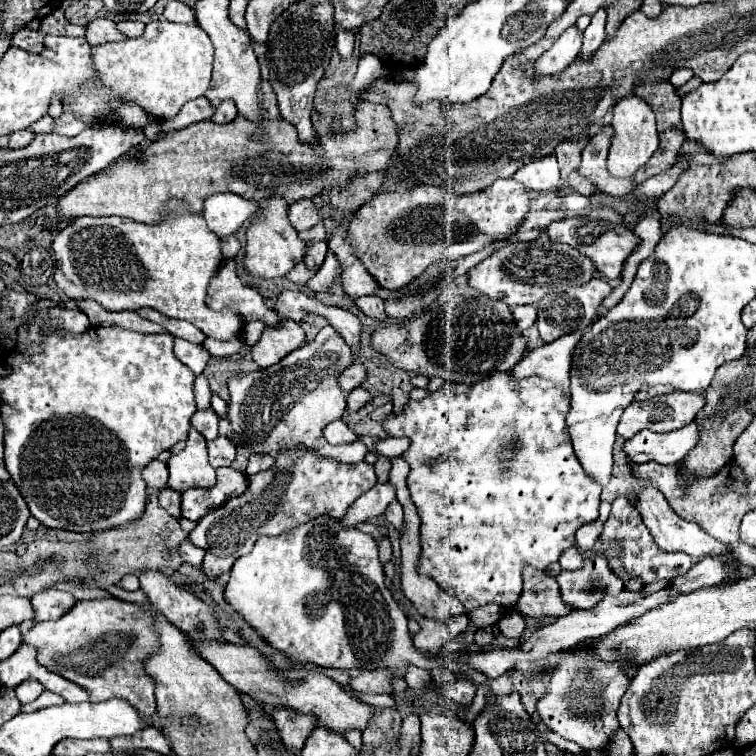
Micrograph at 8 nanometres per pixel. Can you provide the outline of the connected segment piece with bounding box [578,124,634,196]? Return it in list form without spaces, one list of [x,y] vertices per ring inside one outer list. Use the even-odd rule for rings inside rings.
[[[606,124],[596,136],[588,140],[586,148],[582,150],[582,162],[578,166],[578,174],[590,180],[590,184],[594,184],[600,192],[606,192],[612,196],[624,196],[634,188],[634,182],[632,180],[624,182],[620,178],[614,178],[606,170],[606,156],[608,156],[612,136],[614,136],[612,124]]]

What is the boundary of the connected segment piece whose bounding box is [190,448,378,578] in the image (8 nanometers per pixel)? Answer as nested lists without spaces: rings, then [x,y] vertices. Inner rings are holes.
[[[282,448],[270,470],[250,476],[248,490],[242,496],[230,498],[220,508],[208,512],[190,532],[190,540],[206,550],[202,570],[210,578],[220,576],[230,570],[240,556],[248,554],[262,534],[278,536],[298,522],[306,522],[320,514],[330,514],[340,520],[354,500],[376,482],[374,464],[368,464],[366,460],[342,464],[332,458],[322,458],[316,448]]]

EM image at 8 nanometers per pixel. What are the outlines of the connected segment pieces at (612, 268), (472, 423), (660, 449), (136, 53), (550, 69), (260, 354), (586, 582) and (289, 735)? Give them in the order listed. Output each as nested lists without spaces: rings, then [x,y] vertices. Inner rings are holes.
[[[594,208],[588,212],[588,216],[576,216],[566,218],[560,222],[552,222],[546,228],[546,234],[554,242],[564,242],[574,248],[578,248],[582,254],[590,256],[598,268],[608,280],[616,280],[618,272],[622,272],[622,264],[626,262],[626,256],[634,252],[638,246],[638,236],[634,236],[632,228],[622,228],[622,214],[614,208]]]
[[[572,332],[568,336],[562,336],[554,340],[552,344],[540,346],[530,350],[522,364],[512,368],[510,372],[498,372],[490,378],[480,380],[478,384],[454,384],[446,382],[440,390],[430,392],[424,400],[410,400],[404,410],[398,416],[388,416],[384,420],[384,428],[390,436],[406,436],[410,438],[410,448],[408,452],[402,454],[402,458],[410,464],[410,474],[408,474],[408,490],[410,498],[420,514],[422,526],[420,526],[420,544],[422,544],[422,554],[420,554],[420,572],[434,578],[446,592],[450,592],[454,598],[458,598],[466,614],[486,602],[496,602],[504,608],[510,608],[512,604],[518,602],[518,596],[522,592],[522,570],[526,566],[534,566],[538,570],[546,570],[548,564],[556,562],[562,550],[574,546],[574,534],[576,530],[598,518],[598,504],[600,504],[600,492],[602,488],[594,484],[584,472],[582,466],[578,464],[578,458],[572,450],[570,436],[566,432],[566,412],[570,412],[570,360],[572,360],[572,350],[582,338],[582,332]]]
[[[690,422],[688,426],[666,434],[642,430],[634,438],[624,442],[624,452],[632,462],[672,464],[688,456],[688,452],[698,444],[698,436],[700,428],[696,422]]]
[[[154,20],[140,38],[108,42],[92,48],[94,68],[122,102],[134,102],[158,118],[176,116],[186,100],[204,96],[212,76],[212,44],[196,24]]]
[[[572,26],[568,28],[554,44],[550,50],[546,50],[534,64],[534,72],[536,74],[560,74],[564,72],[570,64],[574,64],[574,60],[580,54],[580,46],[582,46],[582,32]]]
[[[286,320],[278,328],[268,328],[262,332],[262,338],[252,346],[252,360],[260,368],[268,368],[280,362],[286,354],[294,352],[306,342],[306,334],[298,322]]]
[[[604,554],[584,558],[580,570],[562,570],[556,582],[560,584],[562,600],[572,608],[592,608],[604,596],[614,596],[624,590],[622,578],[614,574]]]
[[[274,708],[272,718],[276,722],[276,728],[280,730],[280,738],[284,746],[298,754],[308,738],[308,734],[314,728],[314,718],[308,714],[300,714],[292,708]]]

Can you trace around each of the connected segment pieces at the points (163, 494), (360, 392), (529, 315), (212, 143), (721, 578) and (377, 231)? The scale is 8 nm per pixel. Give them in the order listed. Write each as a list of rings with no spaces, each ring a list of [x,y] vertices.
[[[164,488],[164,490],[160,490],[160,504],[162,504],[162,508],[170,514],[170,516],[174,516],[176,520],[180,520],[182,518],[182,514],[180,514],[180,492],[176,492],[176,490],[170,490],[170,488]]]
[[[360,386],[360,388],[354,388],[348,394],[348,408],[350,408],[350,412],[356,412],[356,410],[360,410],[364,404],[368,404],[372,400],[374,400],[374,396],[370,392],[366,392],[366,388]]]
[[[516,306],[516,308],[512,310],[512,314],[514,314],[514,322],[516,322],[516,326],[518,326],[520,330],[530,328],[530,326],[536,322],[536,316],[538,316],[534,306]]]
[[[358,102],[354,116],[358,122],[358,128],[354,132],[322,136],[314,146],[298,142],[296,128],[286,120],[266,120],[264,142],[256,142],[250,138],[250,134],[256,130],[256,124],[242,116],[238,116],[228,124],[216,124],[212,120],[196,122],[188,128],[166,134],[156,142],[150,142],[148,146],[144,146],[144,150],[138,156],[120,158],[110,170],[98,172],[92,178],[88,176],[84,182],[74,186],[56,202],[56,218],[70,222],[78,216],[126,216],[138,222],[156,222],[160,218],[162,206],[172,196],[178,196],[190,202],[192,212],[202,212],[204,198],[214,192],[234,192],[238,196],[244,196],[246,200],[256,200],[256,202],[272,194],[284,196],[290,204],[300,198],[314,198],[320,192],[330,192],[334,186],[344,186],[346,180],[356,174],[384,170],[390,166],[390,162],[396,160],[398,136],[390,116],[390,108],[374,102]]]
[[[706,556],[706,560],[696,562],[686,574],[674,578],[674,582],[670,582],[670,588],[678,594],[686,594],[698,588],[718,586],[728,578],[730,578],[730,570],[726,568],[726,564],[722,564],[720,560],[710,560],[710,556]]]
[[[514,178],[496,180],[490,188],[478,190],[474,194],[456,194],[442,186],[422,184],[408,192],[382,192],[360,206],[356,212],[358,216],[354,216],[354,220],[350,222],[350,232],[346,240],[354,244],[356,256],[362,260],[362,264],[380,288],[400,290],[436,262],[460,260],[492,246],[494,242],[508,242],[508,238],[516,232],[528,212],[530,198],[526,194],[526,188],[522,188],[522,184],[518,184]]]

